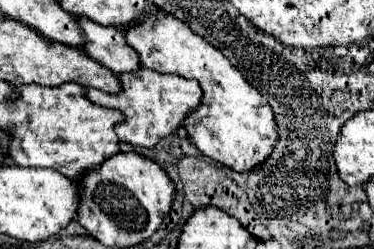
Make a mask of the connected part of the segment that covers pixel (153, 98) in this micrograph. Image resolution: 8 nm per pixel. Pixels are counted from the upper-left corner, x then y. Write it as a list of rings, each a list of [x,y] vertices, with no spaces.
[[[140,66],[136,72],[120,74],[120,84],[122,90],[118,94],[106,94],[94,88],[86,88],[84,94],[92,104],[120,110],[126,118],[118,122],[114,130],[122,142],[136,146],[156,146],[160,138],[176,132],[186,114],[198,106],[198,100],[202,98],[202,90],[196,80],[186,80],[176,74],[160,74],[144,66]]]

